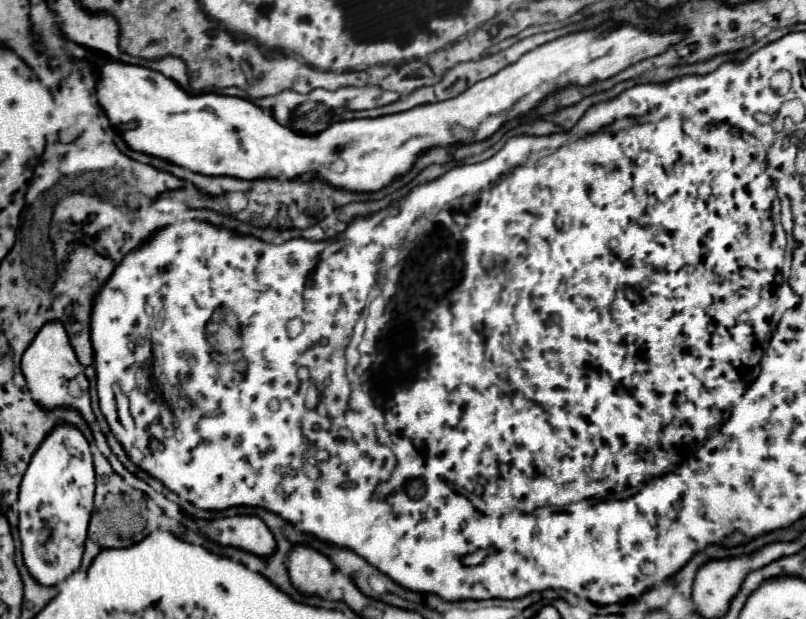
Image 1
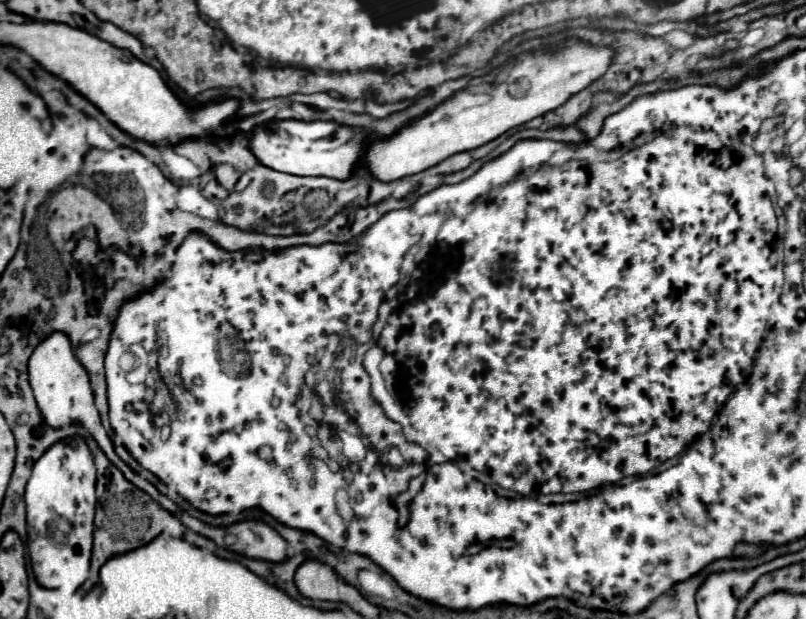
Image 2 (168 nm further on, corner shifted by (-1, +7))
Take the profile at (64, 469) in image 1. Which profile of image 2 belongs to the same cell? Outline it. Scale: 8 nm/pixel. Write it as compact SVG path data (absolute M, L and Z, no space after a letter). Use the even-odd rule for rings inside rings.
M72 437L54 443L34 463L32 477L26 483L26 521L28 521L28 551L34 575L42 587L48 589L78 589L88 579L90 553L92 553L92 529L96 507L96 465L94 457L82 437Z

